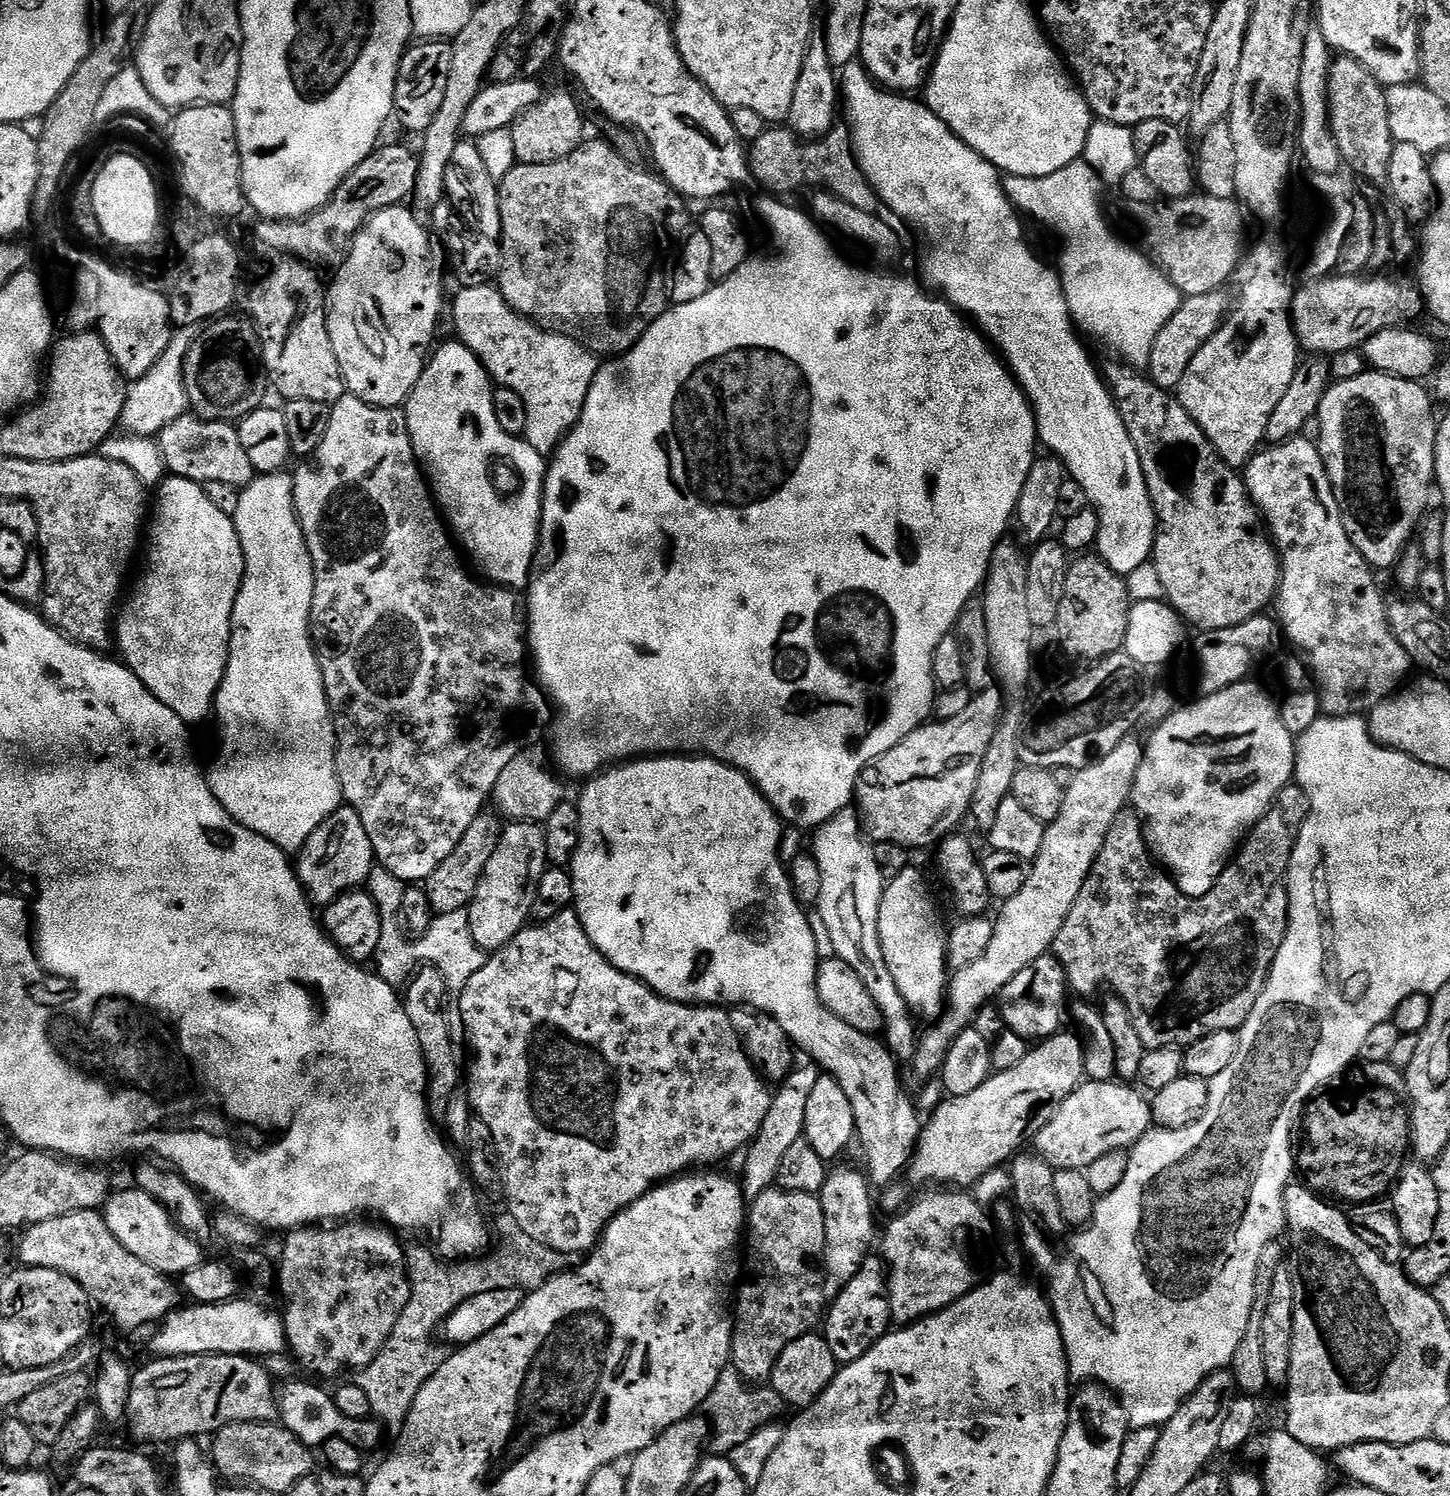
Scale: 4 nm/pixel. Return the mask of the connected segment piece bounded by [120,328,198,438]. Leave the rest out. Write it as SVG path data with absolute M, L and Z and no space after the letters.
M181 328L173 335L170 346L166 346L166 354L154 362L154 366L141 380L135 381L127 389L124 397L124 409L120 415L120 424L125 433L136 438L156 438L160 431L170 422L185 415L189 411L188 395L184 385L184 363L188 357L188 349L197 339L196 328Z

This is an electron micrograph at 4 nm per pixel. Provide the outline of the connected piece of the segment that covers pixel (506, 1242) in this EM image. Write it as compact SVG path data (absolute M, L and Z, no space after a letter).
M507 1210L501 1211L496 1224L494 1220L494 1232L500 1235L500 1249L496 1253L464 1258L459 1262L449 1262L431 1247L423 1248L420 1244L407 1249L408 1280L412 1284L412 1293L406 1302L406 1310L402 1310L378 1358L363 1368L354 1380L358 1387L366 1390L366 1398L370 1398L372 1416L389 1429L396 1430L403 1425L414 1398L418 1398L418 1390L422 1390L422 1386L426 1386L428 1379L444 1364L446 1352L436 1345L432 1335L435 1332L437 1335L444 1320L458 1310L462 1302L474 1298L474 1294L485 1294L486 1290L499 1288L527 1294L541 1288L556 1273L569 1271L569 1257L565 1253L556 1252L543 1242L534 1242L534 1238L518 1226Z

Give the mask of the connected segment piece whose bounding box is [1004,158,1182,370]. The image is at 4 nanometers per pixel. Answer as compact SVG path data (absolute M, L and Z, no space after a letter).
M1083 158L1049 176L1008 176L1004 180L1005 196L1025 217L1033 216L1034 219L1049 224L1064 239L1058 275L1073 321L1085 333L1088 331L1102 343L1109 344L1117 352L1113 353L1122 358L1123 363L1130 364L1137 370L1144 370L1150 362L1150 354L1158 334L1162 334L1166 322L1170 322L1170 318L1174 318L1180 308L1182 295L1144 252L1135 252L1130 245L1123 244L1112 233L1112 228L1104 217L1104 188L1106 189L1105 181L1100 179L1100 175Z

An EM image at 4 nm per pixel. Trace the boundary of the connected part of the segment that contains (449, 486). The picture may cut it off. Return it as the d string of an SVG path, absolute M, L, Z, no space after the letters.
M456 338L439 348L440 345L431 353L424 373L418 378L402 408L406 426L410 430L412 449L430 481L434 499L447 527L462 548L464 543L463 551L472 555L473 562L480 567L479 575L501 588L527 589L528 581L532 578L532 564L536 560L536 547L540 544L545 457L540 456L527 440L506 434L506 430L498 426L492 397L494 381L482 361Z

